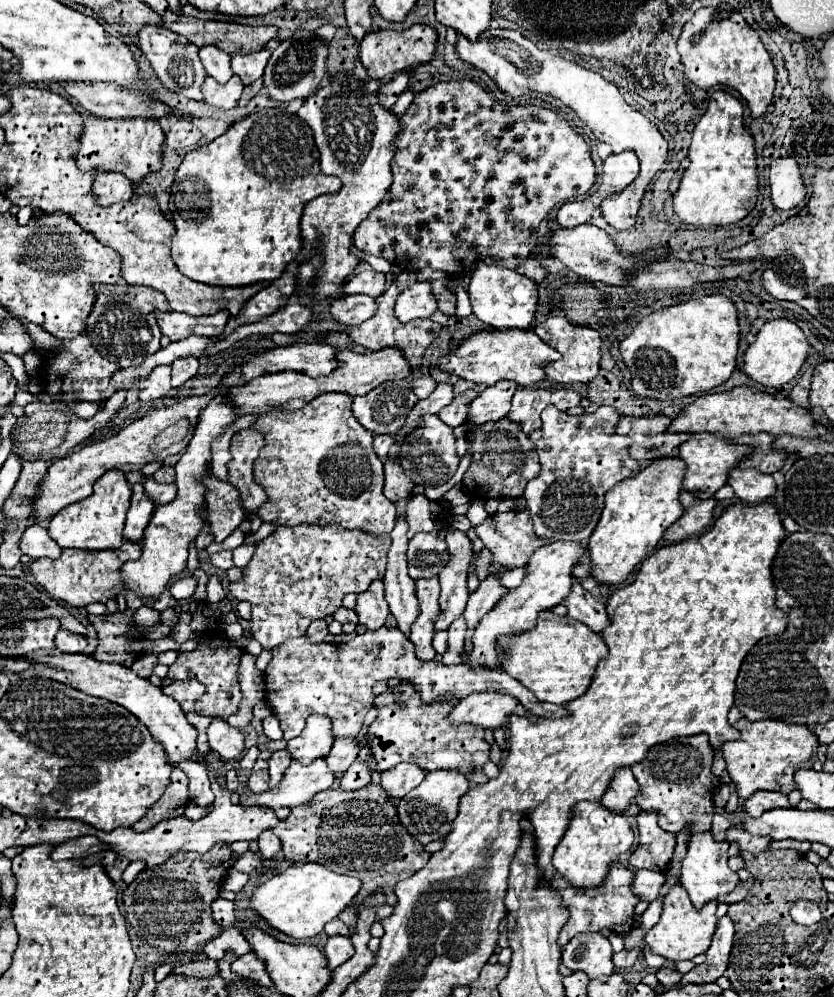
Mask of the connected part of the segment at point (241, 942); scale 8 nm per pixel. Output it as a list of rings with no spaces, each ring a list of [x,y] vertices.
[[[236,926],[226,928],[218,938],[214,938],[212,942],[208,942],[208,946],[204,946],[204,952],[212,960],[220,960],[226,952],[242,956],[242,954],[248,954],[250,950],[252,950],[250,944],[246,942],[246,938],[242,936],[242,932]]]

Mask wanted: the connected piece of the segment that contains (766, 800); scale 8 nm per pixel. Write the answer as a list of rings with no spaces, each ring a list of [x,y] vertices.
[[[754,792],[748,800],[744,800],[742,810],[754,818],[772,808],[788,808],[788,798],[782,792]]]

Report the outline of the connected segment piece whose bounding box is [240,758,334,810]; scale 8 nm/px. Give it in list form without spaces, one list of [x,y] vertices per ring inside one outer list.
[[[316,758],[312,764],[304,766],[300,762],[294,762],[284,772],[284,778],[280,780],[280,786],[270,788],[262,794],[252,792],[240,792],[240,804],[246,806],[268,806],[268,808],[296,808],[302,804],[308,804],[314,794],[320,790],[328,790],[334,784],[334,776],[328,770],[324,758]]]

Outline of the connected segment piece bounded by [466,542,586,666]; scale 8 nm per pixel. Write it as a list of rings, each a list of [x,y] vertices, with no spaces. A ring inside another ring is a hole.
[[[550,542],[540,546],[528,560],[528,576],[514,592],[508,592],[478,624],[472,644],[474,650],[466,660],[470,666],[500,666],[496,654],[496,638],[500,634],[518,634],[536,626],[536,616],[540,610],[548,610],[556,604],[562,604],[570,594],[572,586],[572,568],[578,564],[578,558],[586,554],[586,544],[582,542]]]

